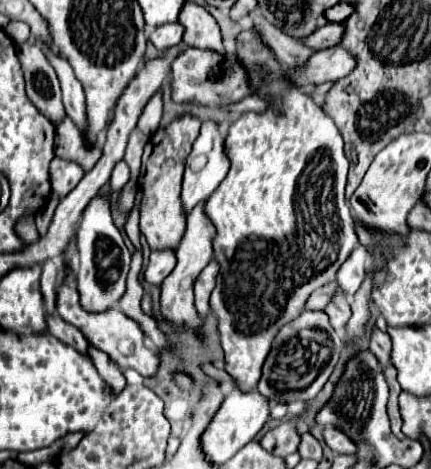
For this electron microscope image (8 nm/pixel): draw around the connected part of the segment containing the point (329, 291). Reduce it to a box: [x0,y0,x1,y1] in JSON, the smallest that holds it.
[306,282,338,310]

